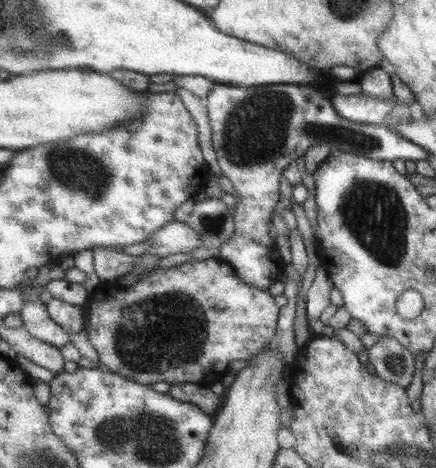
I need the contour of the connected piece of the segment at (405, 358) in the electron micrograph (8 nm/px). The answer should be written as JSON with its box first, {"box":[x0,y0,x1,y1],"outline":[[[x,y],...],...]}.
{"box":[367,336,416,388],"outline":[[[382,336],[378,337],[378,343],[367,348],[369,362],[374,365],[374,371],[380,379],[386,383],[395,383],[407,388],[414,377],[414,363],[416,355],[410,353],[402,344],[394,337]]]}

